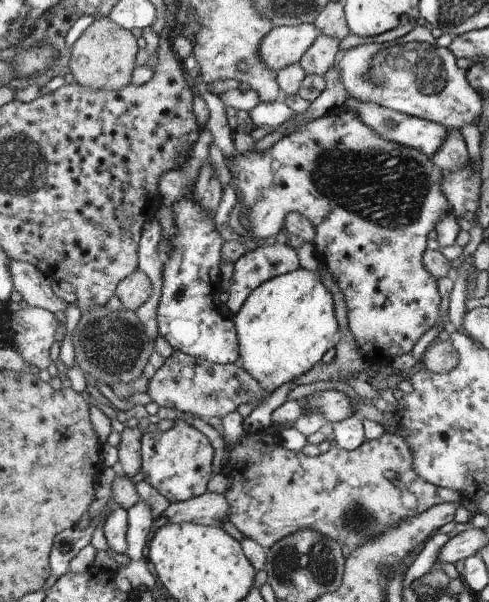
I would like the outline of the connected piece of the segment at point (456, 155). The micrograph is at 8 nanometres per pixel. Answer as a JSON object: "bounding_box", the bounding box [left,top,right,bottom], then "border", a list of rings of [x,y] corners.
{"bounding_box":[432,129,469,172],"border":[[[460,129],[450,130],[442,148],[432,156],[432,161],[442,172],[454,172],[469,162],[469,149]]]}

